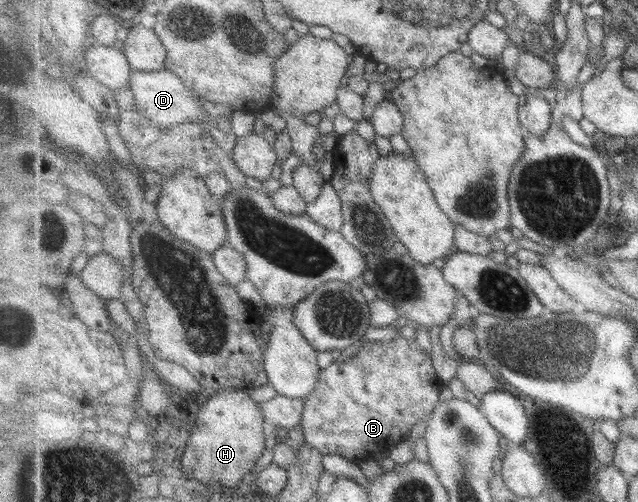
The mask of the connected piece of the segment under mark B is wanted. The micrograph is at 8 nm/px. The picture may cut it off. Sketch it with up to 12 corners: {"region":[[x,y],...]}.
{"region":[[415,339],[366,342],[321,370],[301,424],[352,463],[412,436],[440,403]]}

